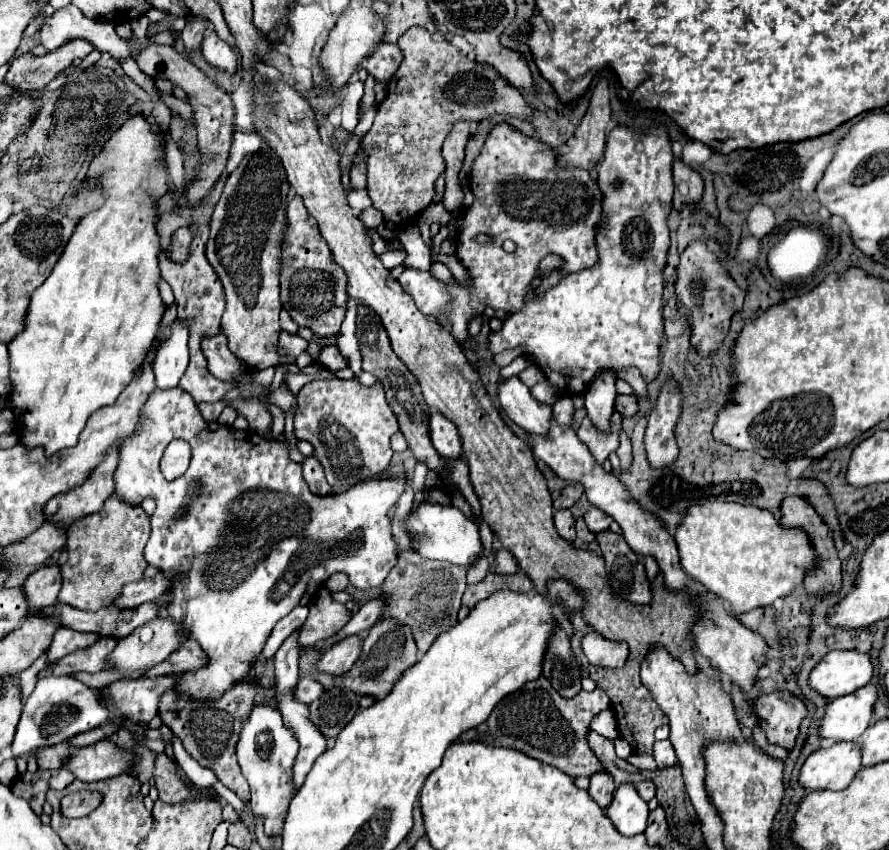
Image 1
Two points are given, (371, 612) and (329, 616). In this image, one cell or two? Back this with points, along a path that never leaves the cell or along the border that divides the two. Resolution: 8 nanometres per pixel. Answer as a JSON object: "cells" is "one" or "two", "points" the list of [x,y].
{"cells":"two","points":[[308,648],[339,633],[340,629],[343,629],[344,625],[348,623],[352,614]]}

